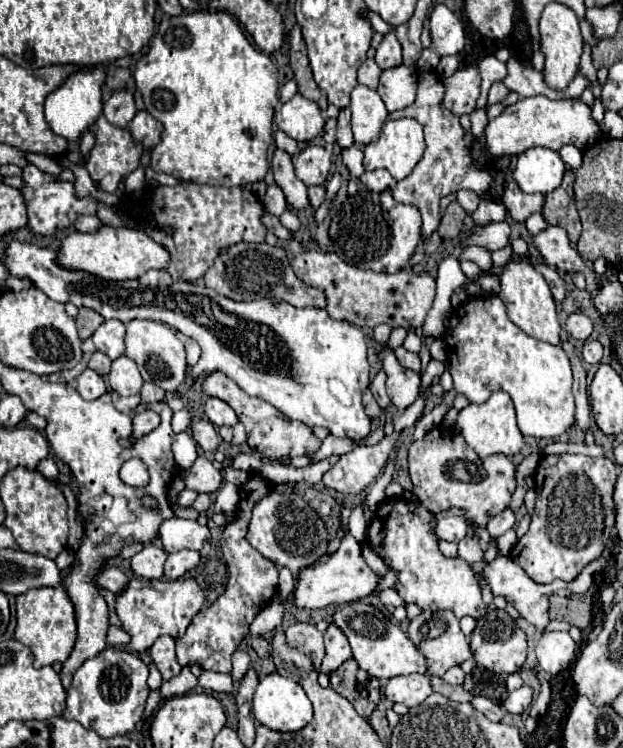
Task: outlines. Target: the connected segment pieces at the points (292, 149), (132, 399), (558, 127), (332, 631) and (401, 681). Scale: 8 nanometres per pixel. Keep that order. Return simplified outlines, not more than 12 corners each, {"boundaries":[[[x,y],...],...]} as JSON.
{"boundaries":[[[276,131],[276,147],[288,155],[298,153],[298,143],[284,131]],[[112,393],[112,403],[122,413],[140,405],[140,395],[122,397]],[[520,99],[486,125],[494,157],[588,149],[600,137],[582,99]],[[338,625],[324,633],[322,673],[336,671],[352,657],[350,643]],[[426,675],[392,677],[384,697],[406,707],[432,693]]]}

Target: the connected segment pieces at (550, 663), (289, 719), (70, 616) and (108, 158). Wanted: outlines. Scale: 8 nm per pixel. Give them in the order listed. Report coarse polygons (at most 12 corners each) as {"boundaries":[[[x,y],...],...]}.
{"boundaries":[[[544,631],[536,657],[556,675],[574,661],[576,643],[564,631]],[[264,675],[254,717],[274,731],[298,731],[312,719],[300,683]],[[64,587],[16,597],[14,637],[34,667],[64,663],[76,611]],[[104,115],[86,169],[106,193],[136,169],[142,143]]]}

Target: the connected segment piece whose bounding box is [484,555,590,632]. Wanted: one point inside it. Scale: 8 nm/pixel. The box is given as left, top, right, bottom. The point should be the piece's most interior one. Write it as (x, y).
(532, 601)

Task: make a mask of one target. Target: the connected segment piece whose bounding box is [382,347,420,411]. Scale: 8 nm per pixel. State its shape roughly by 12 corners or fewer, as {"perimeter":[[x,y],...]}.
{"perimeter":[[388,347],[382,369],[392,405],[404,411],[418,397],[420,375],[404,369]]}

